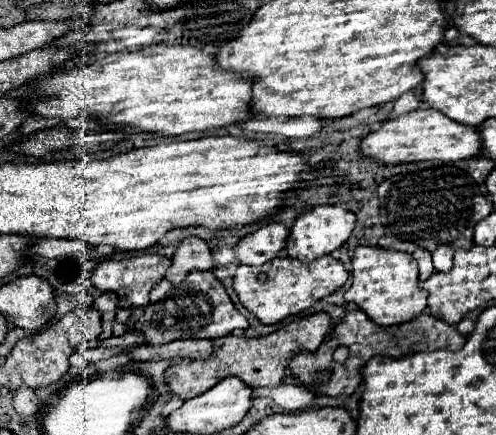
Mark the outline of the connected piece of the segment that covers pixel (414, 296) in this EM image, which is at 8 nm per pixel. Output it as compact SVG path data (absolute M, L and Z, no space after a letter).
M357 246L353 250L353 284L345 292L345 302L355 302L375 324L395 326L417 318L427 308L427 292L419 286L419 268L407 252L379 246Z

